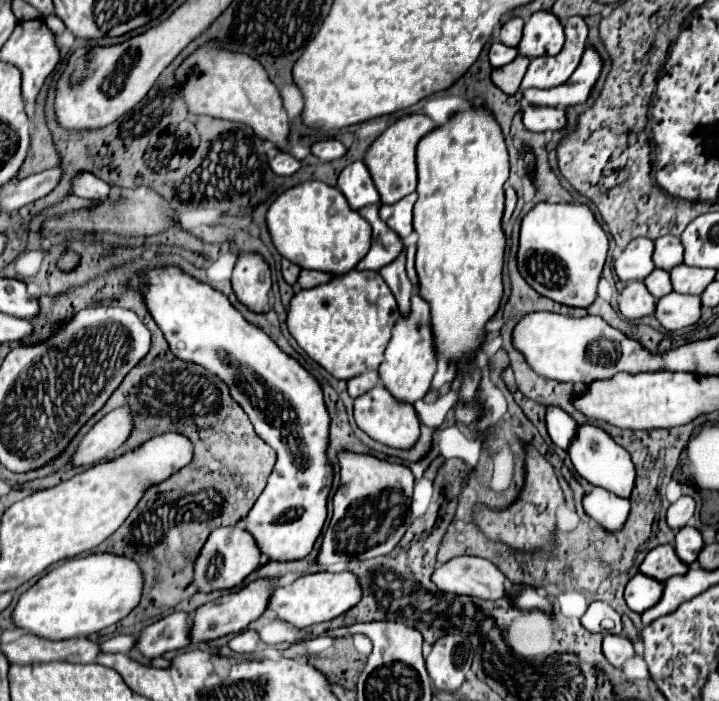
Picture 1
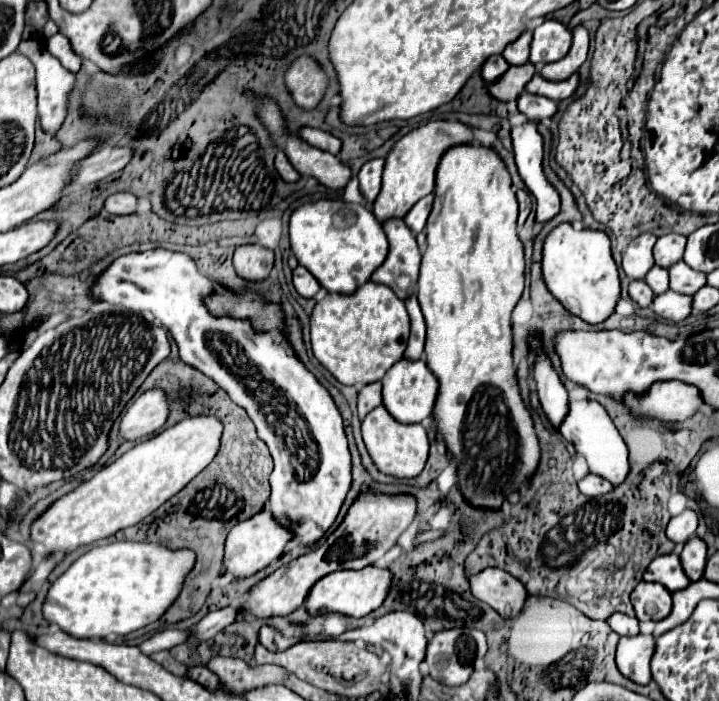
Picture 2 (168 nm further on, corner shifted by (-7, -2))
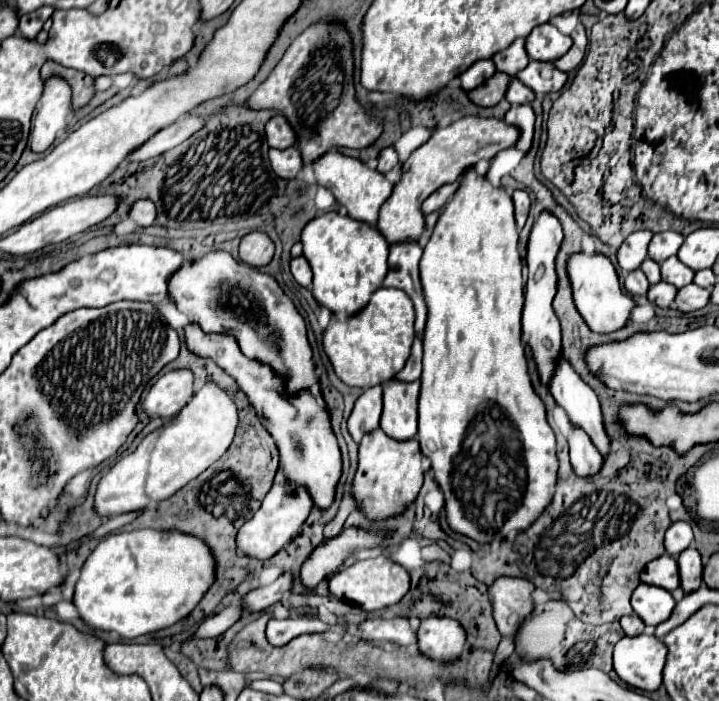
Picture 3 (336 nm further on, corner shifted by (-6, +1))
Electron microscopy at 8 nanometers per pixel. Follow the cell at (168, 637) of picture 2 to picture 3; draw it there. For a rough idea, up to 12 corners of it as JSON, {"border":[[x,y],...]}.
{"border":[[242,603],[202,621],[196,637],[218,637],[244,615]]}

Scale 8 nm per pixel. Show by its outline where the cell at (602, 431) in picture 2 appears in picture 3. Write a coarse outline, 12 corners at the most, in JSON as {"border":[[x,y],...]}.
{"border":[[560,353],[548,389],[602,455],[610,439],[596,393]]}

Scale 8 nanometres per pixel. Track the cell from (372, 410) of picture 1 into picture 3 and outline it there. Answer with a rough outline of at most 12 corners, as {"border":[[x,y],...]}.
{"border":[[376,429],[358,449],[352,497],[370,525],[422,487],[416,439]]}

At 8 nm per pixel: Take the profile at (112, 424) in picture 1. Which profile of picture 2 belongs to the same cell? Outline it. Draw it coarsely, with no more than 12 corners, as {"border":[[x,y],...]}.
{"border":[[147,390],[121,414],[121,442],[155,434],[167,420],[163,390]]}

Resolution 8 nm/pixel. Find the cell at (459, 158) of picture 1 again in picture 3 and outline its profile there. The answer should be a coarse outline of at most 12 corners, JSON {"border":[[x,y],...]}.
{"border":[[474,169],[420,261],[420,451],[450,529],[550,505],[512,197]]}

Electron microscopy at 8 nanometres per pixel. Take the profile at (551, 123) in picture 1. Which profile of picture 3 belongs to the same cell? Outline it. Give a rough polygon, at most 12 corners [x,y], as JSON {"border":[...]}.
{"border":[[516,77],[506,89],[510,105],[532,103],[534,93]]}

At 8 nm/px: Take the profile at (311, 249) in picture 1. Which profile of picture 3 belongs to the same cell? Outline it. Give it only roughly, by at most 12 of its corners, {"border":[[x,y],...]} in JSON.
{"border":[[326,213],[302,231],[320,307],[350,317],[382,287],[388,243]]}

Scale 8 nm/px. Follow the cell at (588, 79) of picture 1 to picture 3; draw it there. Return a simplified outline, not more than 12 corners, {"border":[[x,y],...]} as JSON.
{"border":[[530,61],[516,75],[536,95],[560,91],[568,79],[552,63]]}

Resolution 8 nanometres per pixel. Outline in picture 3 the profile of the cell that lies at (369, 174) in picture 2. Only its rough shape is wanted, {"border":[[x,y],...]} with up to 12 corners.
{"border":[[392,145],[380,151],[378,171],[386,173],[398,163]]}

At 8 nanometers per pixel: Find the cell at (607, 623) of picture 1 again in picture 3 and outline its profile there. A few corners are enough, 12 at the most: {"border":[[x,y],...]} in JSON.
{"border":[[626,615],[620,625],[628,637],[644,631],[644,623],[638,615]]}

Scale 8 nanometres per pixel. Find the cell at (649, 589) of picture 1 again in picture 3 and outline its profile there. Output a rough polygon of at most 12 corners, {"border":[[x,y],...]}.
{"border":[[640,583],[632,609],[646,625],[670,617],[674,599],[666,589]]}

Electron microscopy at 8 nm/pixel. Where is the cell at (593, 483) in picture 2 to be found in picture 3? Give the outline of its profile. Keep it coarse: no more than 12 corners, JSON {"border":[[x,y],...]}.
{"border":[[572,425],[570,461],[576,475],[596,475],[602,467],[590,437]]}

